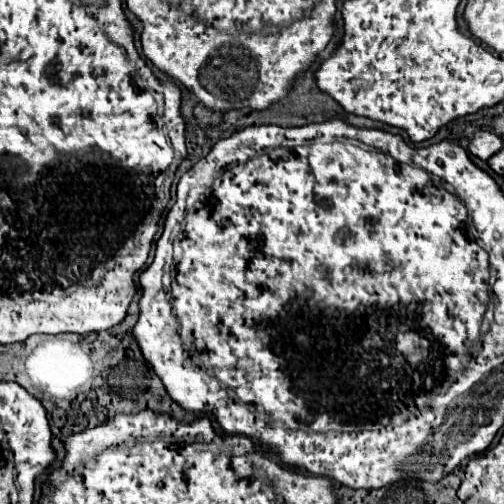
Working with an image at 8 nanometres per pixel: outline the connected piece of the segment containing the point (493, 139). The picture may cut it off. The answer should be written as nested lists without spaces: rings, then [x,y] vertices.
[[[476,131],[466,149],[468,149],[470,155],[486,161],[486,159],[490,159],[496,151],[502,149],[502,139],[500,139],[498,135],[494,135],[494,133],[490,133],[490,131]]]

